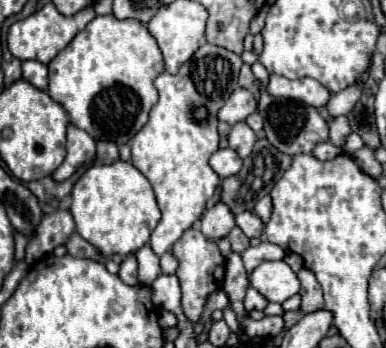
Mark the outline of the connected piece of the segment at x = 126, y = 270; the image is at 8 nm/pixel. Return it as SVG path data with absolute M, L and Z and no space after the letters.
M128 255L122 263L120 263L120 279L126 283L126 285L138 285L138 275L136 275L136 269L138 269L138 263L136 263L136 257L134 255Z

